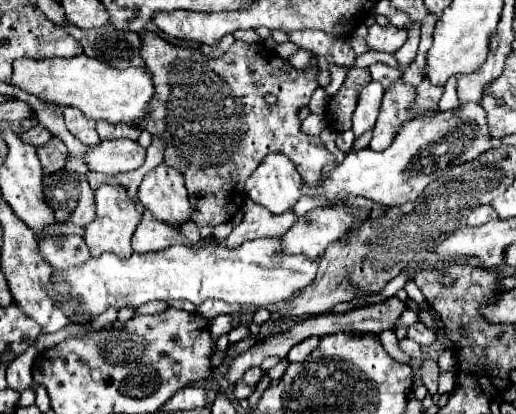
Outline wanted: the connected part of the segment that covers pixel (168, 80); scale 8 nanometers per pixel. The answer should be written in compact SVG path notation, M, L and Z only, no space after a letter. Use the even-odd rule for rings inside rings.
M153 32L143 34L141 56L147 70L153 74L155 96L149 102L147 114L137 122L137 128L159 136L165 142L165 164L173 166L183 178L193 204L191 222L197 226L215 228L223 222L233 220L245 202L245 180L261 164L269 152L281 152L293 160L305 184L317 184L321 170L327 164L335 164L335 156L323 146L319 136L307 136L301 132L299 108L307 106L317 84L317 58L311 58L305 70L297 70L289 60L283 60L275 50L263 42L245 44L235 40L233 46L221 58L205 58L197 48L171 46ZM265 94L277 98L275 104L265 102Z

